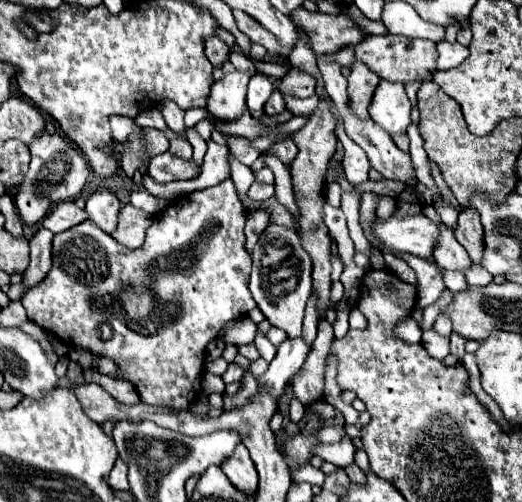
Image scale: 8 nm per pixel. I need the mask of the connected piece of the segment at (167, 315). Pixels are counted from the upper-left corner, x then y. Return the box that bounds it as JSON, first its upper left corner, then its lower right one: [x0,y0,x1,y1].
[21,179,255,409]

